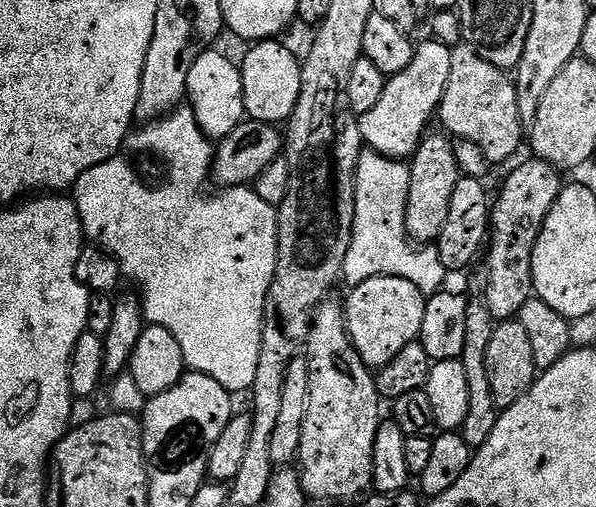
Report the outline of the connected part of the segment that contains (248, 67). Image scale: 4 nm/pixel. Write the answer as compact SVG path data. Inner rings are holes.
M265 39L251 44L239 64L242 73L242 93L244 94L244 114L251 122L287 124L298 105L298 93L302 91L301 60L276 39Z

